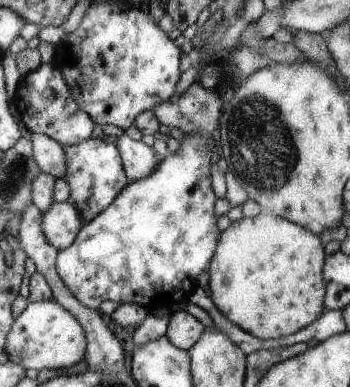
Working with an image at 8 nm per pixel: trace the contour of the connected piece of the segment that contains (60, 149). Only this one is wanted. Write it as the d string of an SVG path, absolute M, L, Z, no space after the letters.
M29 133L29 140L33 142L34 161L37 161L40 171L52 177L66 175L66 153L64 146L44 134Z

